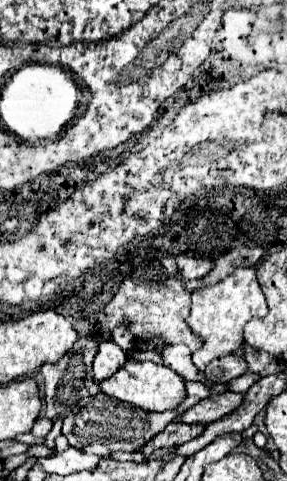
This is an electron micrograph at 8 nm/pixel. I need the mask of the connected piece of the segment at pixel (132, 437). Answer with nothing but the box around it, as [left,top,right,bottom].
[61,382,213,458]

